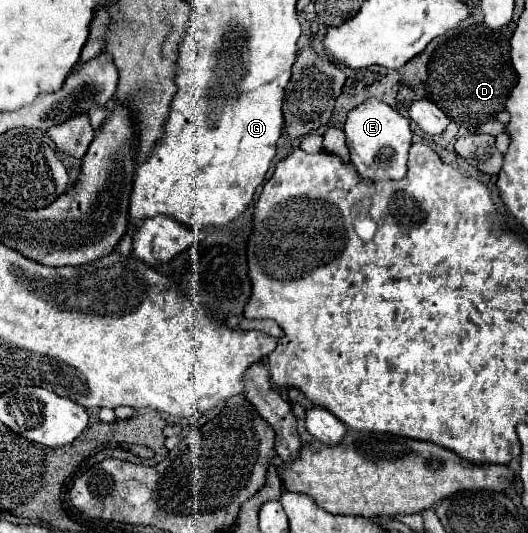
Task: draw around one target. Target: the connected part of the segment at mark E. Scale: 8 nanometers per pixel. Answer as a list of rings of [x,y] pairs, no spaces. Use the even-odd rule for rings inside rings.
[[[368,98],[360,106],[348,112],[344,132],[346,132],[348,150],[350,150],[350,160],[360,172],[360,176],[374,178],[374,180],[404,178],[408,148],[412,144],[412,130],[410,130],[408,118],[400,116],[392,106],[376,98]]]

